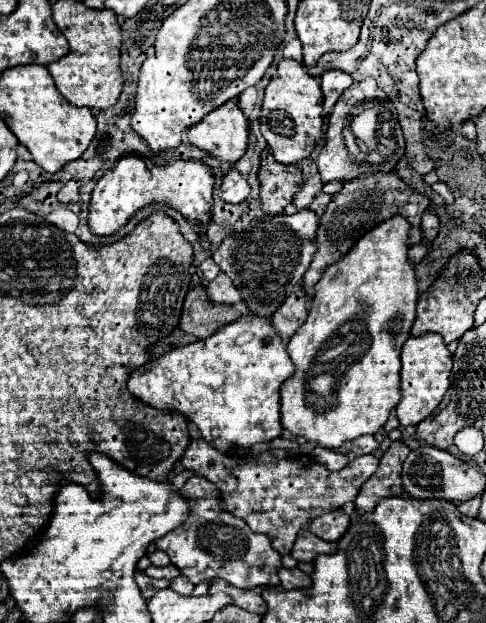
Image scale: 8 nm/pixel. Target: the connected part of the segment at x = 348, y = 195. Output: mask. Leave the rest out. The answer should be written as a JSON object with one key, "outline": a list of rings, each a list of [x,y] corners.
{"outline":[[[376,172],[376,174],[370,174],[370,176],[362,174],[360,178],[354,178],[348,184],[344,184],[344,188],[334,194],[332,202],[326,206],[324,216],[320,218],[320,226],[318,226],[318,234],[316,234],[318,252],[314,254],[314,260],[308,268],[308,272],[304,274],[304,280],[302,280],[304,290],[312,296],[314,284],[320,280],[324,268],[334,264],[340,256],[344,256],[344,252],[348,252],[348,248],[364,232],[368,232],[368,228],[374,228],[376,224],[388,220],[394,214],[400,214],[400,216],[408,218],[410,224],[412,224],[408,244],[412,246],[412,244],[420,242],[420,238],[422,238],[420,218],[422,218],[422,214],[426,212],[428,206],[430,206],[430,198],[426,194],[418,194],[404,180],[400,180],[394,172],[388,172],[388,174]]]}

